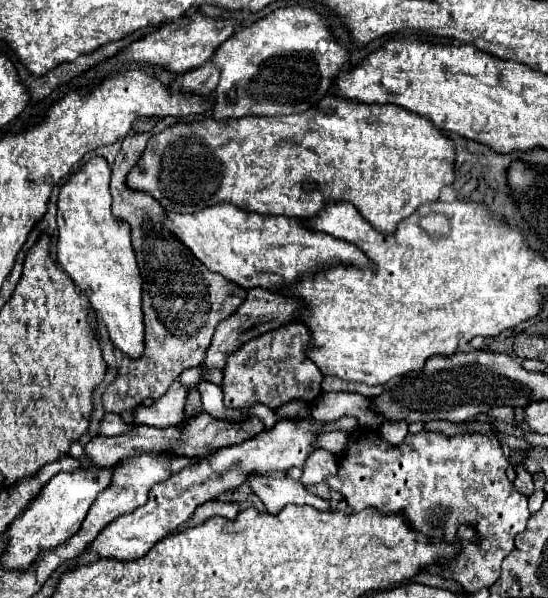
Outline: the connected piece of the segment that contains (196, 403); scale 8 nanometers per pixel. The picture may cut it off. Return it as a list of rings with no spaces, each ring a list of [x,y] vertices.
[[[191,386],[189,394],[187,394],[187,406],[185,406],[185,418],[179,422],[179,426],[185,426],[189,420],[197,418],[199,414],[203,414],[203,402],[201,402],[201,394],[199,394],[199,386]]]

